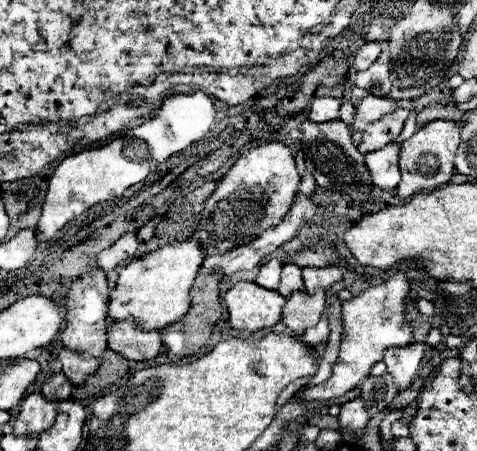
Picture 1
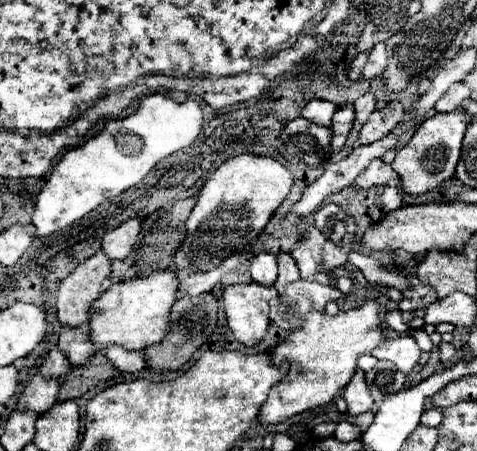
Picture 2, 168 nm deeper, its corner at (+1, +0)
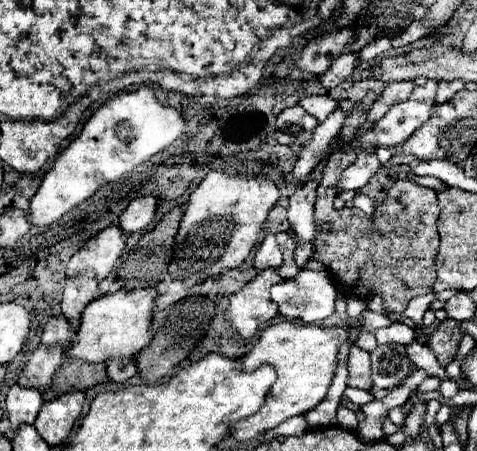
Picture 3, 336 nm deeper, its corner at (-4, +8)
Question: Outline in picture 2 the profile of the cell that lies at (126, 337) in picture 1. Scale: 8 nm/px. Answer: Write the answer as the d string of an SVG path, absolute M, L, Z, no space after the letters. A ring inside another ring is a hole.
M112 344L106 348L106 356L120 372L138 372L146 366L144 350L128 350L120 344Z

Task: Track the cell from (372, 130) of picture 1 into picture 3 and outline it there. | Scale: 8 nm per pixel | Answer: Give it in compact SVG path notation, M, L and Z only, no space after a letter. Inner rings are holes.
M389 82L389 84L385 84L381 96L379 96L379 98L371 104L371 108L367 110L367 120L379 122L379 120L387 114L387 110L389 110L391 106L407 100L407 98L411 96L413 88L415 88L413 82Z

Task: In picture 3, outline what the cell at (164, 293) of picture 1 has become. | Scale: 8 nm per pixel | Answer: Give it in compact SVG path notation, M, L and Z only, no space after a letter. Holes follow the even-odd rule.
M137 288L131 292L115 292L111 296L101 296L89 302L81 316L81 326L75 334L73 344L67 348L69 358L79 358L83 362L107 362L109 358L133 358L151 342L149 322L153 316L153 288Z

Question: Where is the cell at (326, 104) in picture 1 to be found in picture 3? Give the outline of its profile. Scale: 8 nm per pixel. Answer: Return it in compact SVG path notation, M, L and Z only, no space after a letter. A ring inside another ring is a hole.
M305 96L299 104L307 110L307 114L315 116L319 122L323 122L337 108L337 102L329 96Z

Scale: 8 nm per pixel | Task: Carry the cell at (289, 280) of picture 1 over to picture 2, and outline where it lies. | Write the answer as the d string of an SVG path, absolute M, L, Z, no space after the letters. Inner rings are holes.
M278 254L278 280L274 284L274 288L282 294L284 292L284 286L288 282L294 282L300 278L300 272L298 272L298 266L294 262L294 258L290 254Z

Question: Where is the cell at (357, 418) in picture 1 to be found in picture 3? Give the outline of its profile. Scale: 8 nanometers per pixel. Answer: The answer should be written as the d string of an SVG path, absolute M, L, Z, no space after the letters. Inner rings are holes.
M351 346L351 352L349 352L349 380L347 380L347 384L351 388L359 388L359 390L369 390L373 386L369 352L361 350L359 346Z

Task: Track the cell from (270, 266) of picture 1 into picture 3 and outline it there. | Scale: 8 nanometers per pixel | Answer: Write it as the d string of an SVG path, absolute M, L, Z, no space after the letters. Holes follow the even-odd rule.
M273 234L265 236L265 240L261 242L261 246L257 248L255 258L253 258L255 270L267 270L267 268L275 268L277 270L281 260L283 260L281 258L281 248L279 248L275 236Z

